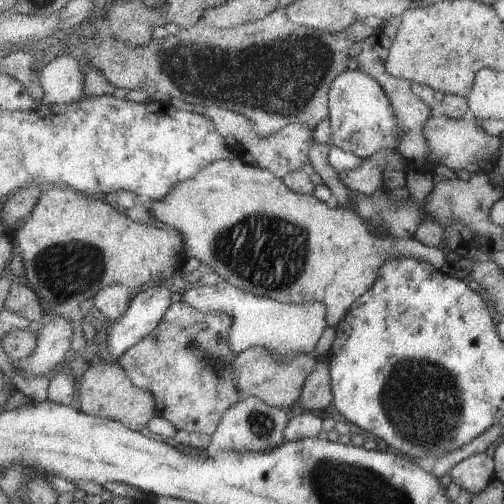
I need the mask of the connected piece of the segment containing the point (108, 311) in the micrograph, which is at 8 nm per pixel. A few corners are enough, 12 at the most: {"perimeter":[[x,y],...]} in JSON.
{"perimeter":[[114,284],[95,296],[95,310],[112,325],[129,310],[133,292]]}

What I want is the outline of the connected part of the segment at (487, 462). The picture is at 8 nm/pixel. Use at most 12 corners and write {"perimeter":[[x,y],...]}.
{"perimeter":[[478,453],[457,463],[452,482],[474,498],[496,477],[494,455]]}

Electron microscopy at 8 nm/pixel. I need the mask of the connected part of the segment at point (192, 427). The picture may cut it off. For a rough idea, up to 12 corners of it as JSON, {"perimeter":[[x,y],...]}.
{"perimeter":[[173,303],[117,360],[177,432],[239,390],[233,318]]}

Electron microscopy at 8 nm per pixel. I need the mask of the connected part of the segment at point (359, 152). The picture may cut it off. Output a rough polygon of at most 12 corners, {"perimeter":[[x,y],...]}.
{"perimeter":[[375,77],[332,84],[335,146],[362,159],[398,150],[401,130]]}

